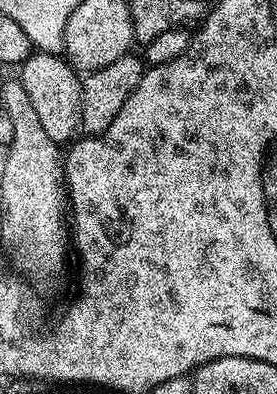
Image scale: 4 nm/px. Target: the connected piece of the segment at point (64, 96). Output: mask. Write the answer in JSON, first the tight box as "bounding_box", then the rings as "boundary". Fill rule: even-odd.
{"bounding_box":[19,51,82,146],"boundary":[[[41,51],[31,54],[30,58],[22,63],[19,73],[21,73],[19,81],[31,96],[31,104],[34,105],[47,136],[60,146],[70,143],[81,127],[82,79],[80,75],[64,57]]]}

